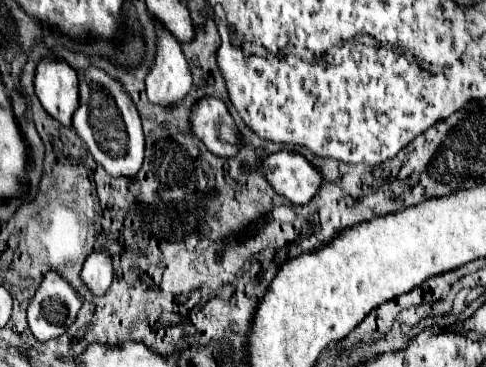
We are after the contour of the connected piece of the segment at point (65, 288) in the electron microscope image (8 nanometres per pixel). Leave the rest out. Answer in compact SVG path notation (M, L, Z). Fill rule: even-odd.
M48 271L28 305L28 325L38 341L62 335L76 319L82 299L54 271Z

